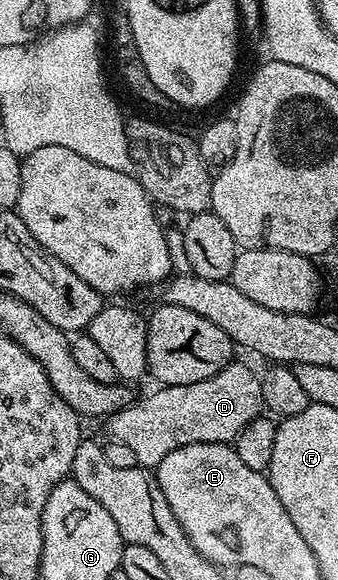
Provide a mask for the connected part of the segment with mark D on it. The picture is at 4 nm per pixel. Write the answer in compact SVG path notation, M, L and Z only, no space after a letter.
M241 360L228 363L216 376L208 380L200 380L196 384L180 384L179 386L162 386L154 388L151 394L139 397L124 407L120 412L109 415L105 423L106 430L131 454L137 465L157 468L160 460L168 456L168 452L176 452L176 448L184 448L184 444L216 444L217 442L233 443L238 433L252 420L263 413L262 379L250 366Z

